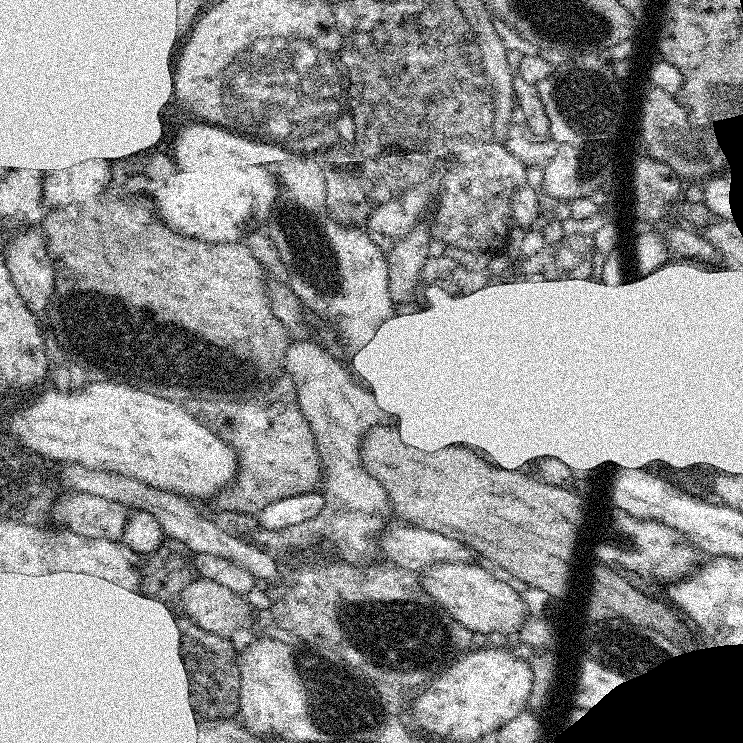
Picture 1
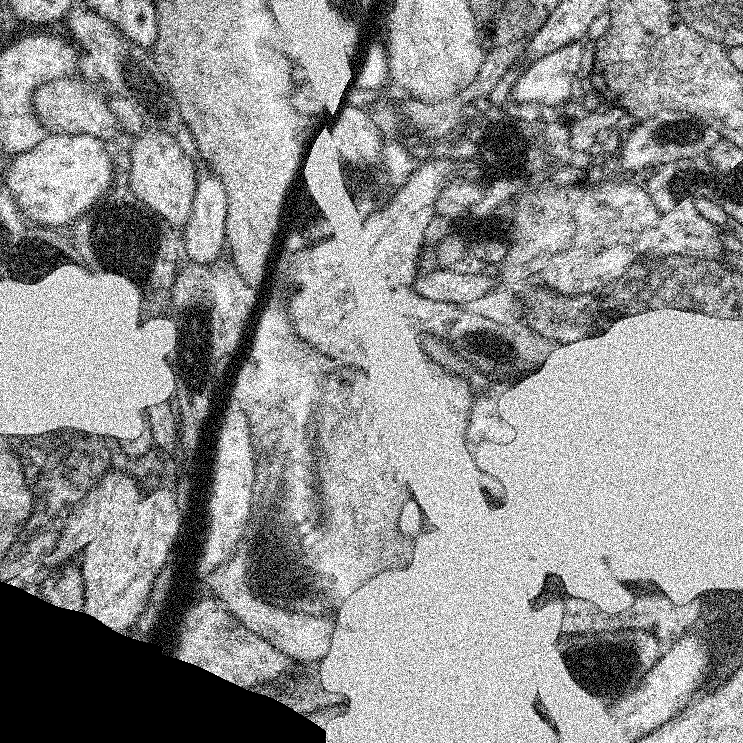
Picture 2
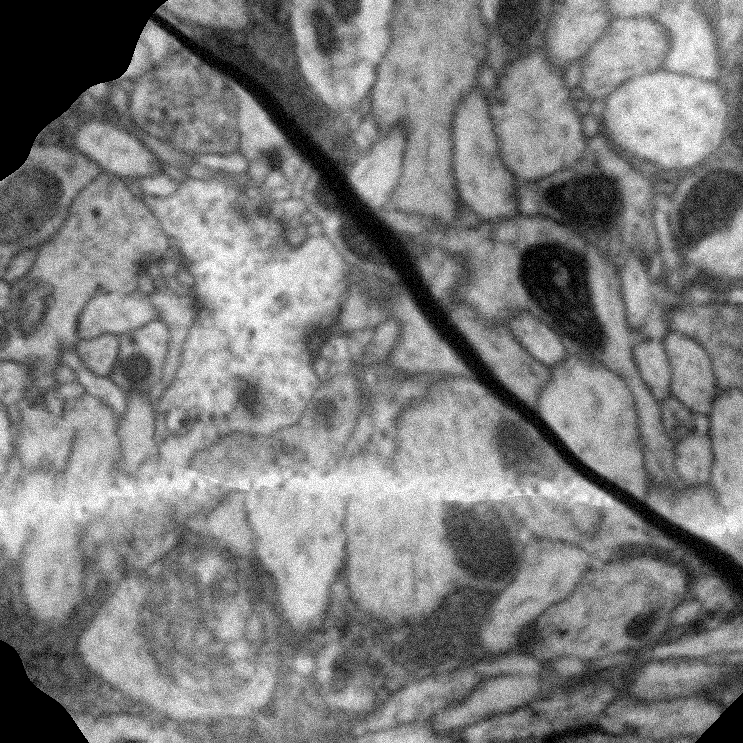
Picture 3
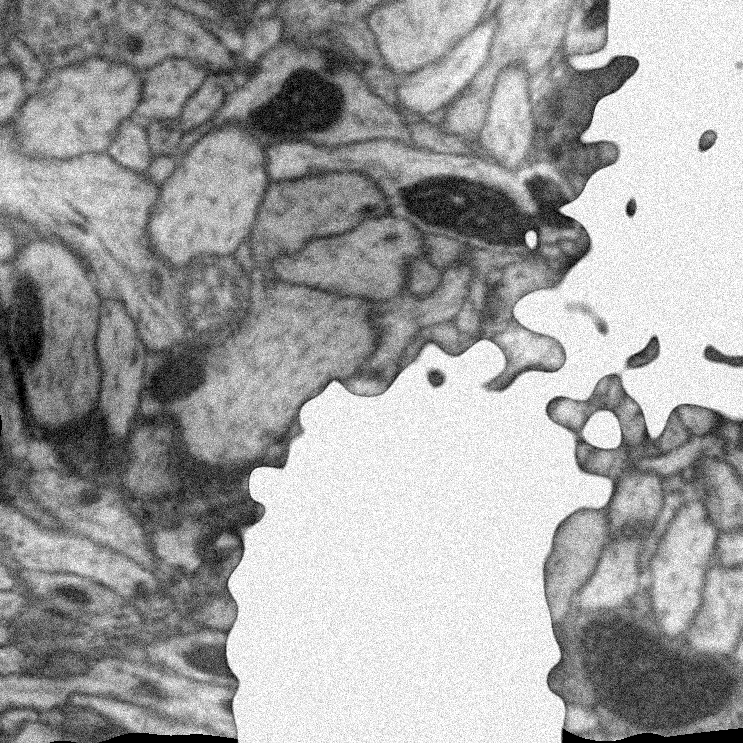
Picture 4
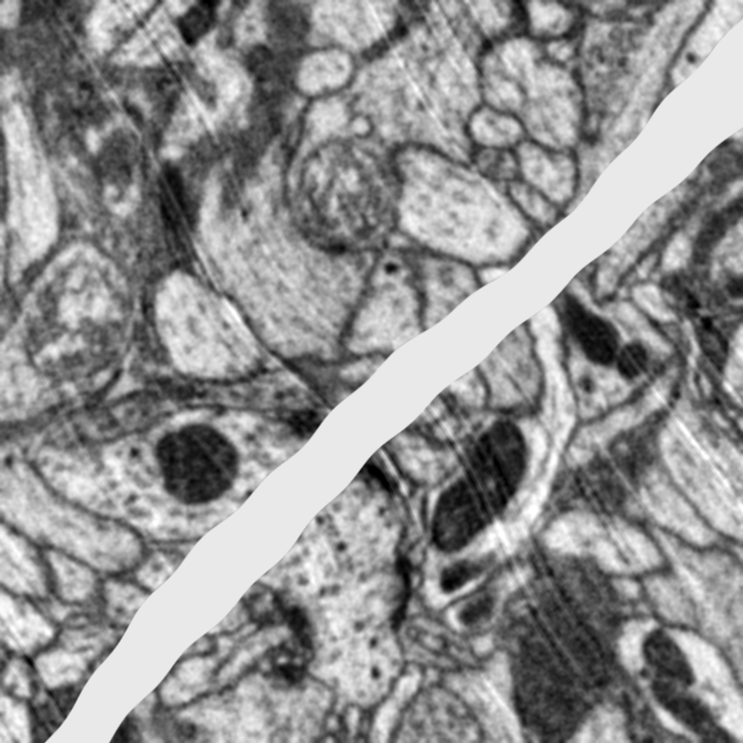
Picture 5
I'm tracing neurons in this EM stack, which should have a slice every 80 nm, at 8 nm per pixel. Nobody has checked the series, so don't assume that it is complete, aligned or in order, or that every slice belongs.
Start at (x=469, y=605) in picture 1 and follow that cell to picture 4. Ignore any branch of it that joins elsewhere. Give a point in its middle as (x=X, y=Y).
(x=454, y=1)

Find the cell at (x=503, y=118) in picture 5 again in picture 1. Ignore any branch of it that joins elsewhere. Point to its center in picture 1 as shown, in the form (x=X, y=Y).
(x=143, y=533)

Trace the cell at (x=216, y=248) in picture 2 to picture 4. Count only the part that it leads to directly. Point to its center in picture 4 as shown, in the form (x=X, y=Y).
(x=434, y=87)

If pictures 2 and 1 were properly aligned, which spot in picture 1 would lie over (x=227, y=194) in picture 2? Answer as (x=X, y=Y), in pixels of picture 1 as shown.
(x=481, y=537)

